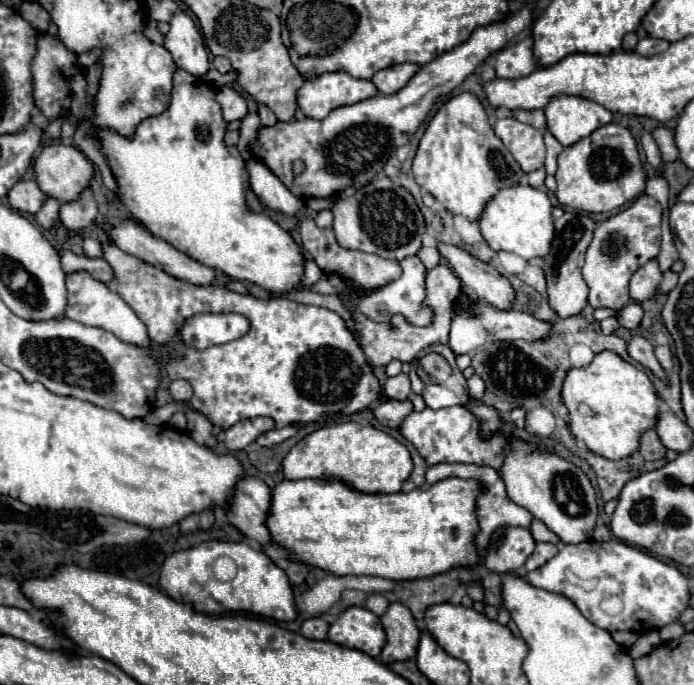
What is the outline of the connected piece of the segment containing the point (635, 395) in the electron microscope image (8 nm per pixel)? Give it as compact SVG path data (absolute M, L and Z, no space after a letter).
M610 350L598 352L588 366L568 370L564 384L562 384L562 402L570 414L568 426L570 426L572 436L582 440L586 448L592 450L594 454L600 454L610 460L620 460L620 458L634 454L636 446L640 444L640 434L656 426L658 394L654 390L654 384L642 370L638 370L636 366L622 360L616 352L610 352Z

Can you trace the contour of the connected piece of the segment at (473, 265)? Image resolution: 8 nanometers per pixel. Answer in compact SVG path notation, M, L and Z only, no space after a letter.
M438 242L438 250L448 260L468 294L484 298L484 302L500 310L512 308L512 286L508 286L508 280L494 266L488 266L468 252L444 242Z

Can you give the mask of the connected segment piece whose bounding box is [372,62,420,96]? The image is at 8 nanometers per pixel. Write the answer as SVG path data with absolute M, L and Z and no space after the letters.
M410 62L398 64L398 66L384 68L384 70L376 72L374 78L372 78L372 82L376 84L376 88L378 88L380 94L386 94L386 96L388 96L388 94L394 94L394 92L402 90L402 88L408 84L408 80L410 80L418 70L420 70L418 64L410 64Z

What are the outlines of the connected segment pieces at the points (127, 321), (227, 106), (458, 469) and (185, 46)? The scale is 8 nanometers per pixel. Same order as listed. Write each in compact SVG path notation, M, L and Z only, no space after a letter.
M76 272L76 274L70 274L66 278L66 290L68 290L66 318L76 320L84 326L96 326L96 328L108 330L118 340L122 340L126 344L134 344L134 346L140 346L140 348L150 348L152 346L144 322L140 322L140 318L134 314L134 310L116 292L110 292L104 282L94 280L86 272Z
M216 88L216 100L222 106L222 114L224 114L226 122L242 120L248 114L246 100L232 88Z
M436 464L430 466L426 472L426 480L428 484L436 484L438 480L450 478L450 476L458 476L458 478L476 478L482 482L484 492L478 498L478 520L480 520L480 534L476 538L476 546L478 550L486 550L488 548L488 540L490 536L498 530L498 528L508 528L508 526L522 526L522 528L530 528L532 522L532 514L528 514L528 510L524 510L522 506L516 506L514 502L510 502L508 494L506 494L506 486L500 480L500 476L496 474L496 470L488 468L488 466L464 466L464 464Z
M176 12L168 24L170 30L164 36L164 48L172 54L174 64L192 76L204 76L210 62L194 20L186 12Z

